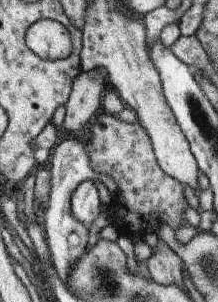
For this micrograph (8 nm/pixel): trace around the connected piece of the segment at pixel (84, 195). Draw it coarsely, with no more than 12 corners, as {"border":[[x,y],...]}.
{"border":[[85,180],[71,195],[71,213],[91,227],[102,211],[101,183]]}

